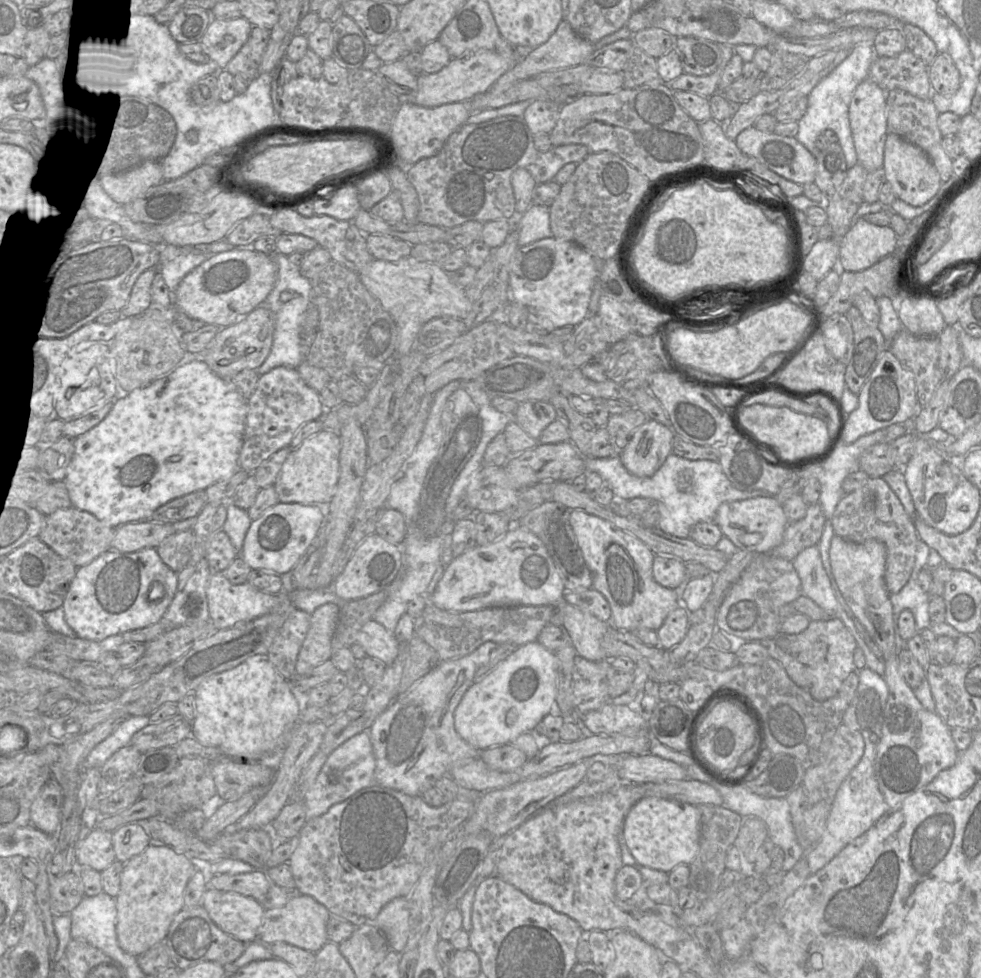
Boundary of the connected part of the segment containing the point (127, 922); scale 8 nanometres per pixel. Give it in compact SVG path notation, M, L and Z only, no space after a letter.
M152 841L138 855L123 863L120 890L116 896L116 934L119 946L138 957L163 942L174 916L183 908L183 893L196 867L208 863L176 853L163 842Z

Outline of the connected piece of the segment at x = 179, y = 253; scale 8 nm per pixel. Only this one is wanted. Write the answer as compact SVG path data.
M166 243L153 245L159 253L159 263L153 268L160 272L164 281L173 294L183 278L210 256L194 247L176 247Z

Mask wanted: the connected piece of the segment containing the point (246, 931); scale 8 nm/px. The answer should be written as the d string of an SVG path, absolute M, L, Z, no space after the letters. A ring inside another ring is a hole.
M206 889L201 905L223 932L244 944L257 940L265 909L253 898L236 892Z

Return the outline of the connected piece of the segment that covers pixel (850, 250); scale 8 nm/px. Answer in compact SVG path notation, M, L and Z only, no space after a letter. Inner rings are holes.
M857 219L839 240L840 271L860 272L895 252L897 235L890 226L871 224Z

